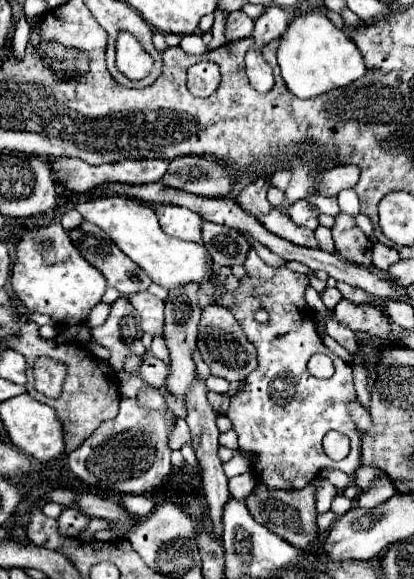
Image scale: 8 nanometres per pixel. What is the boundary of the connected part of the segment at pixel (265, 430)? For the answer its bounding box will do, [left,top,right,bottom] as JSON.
[227,248,361,490]

